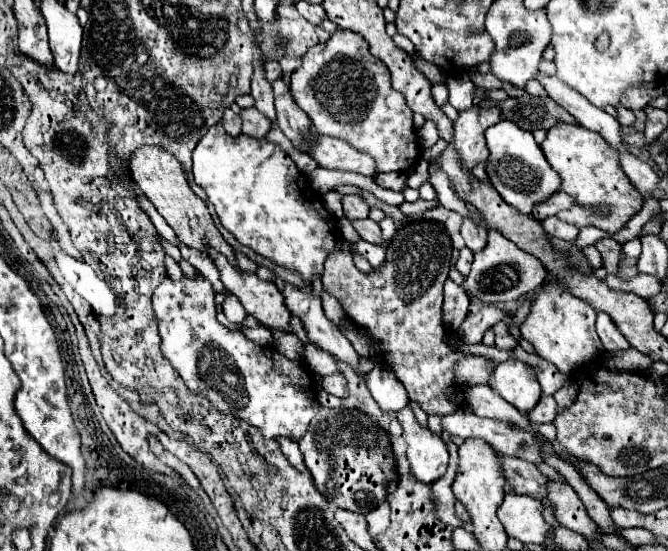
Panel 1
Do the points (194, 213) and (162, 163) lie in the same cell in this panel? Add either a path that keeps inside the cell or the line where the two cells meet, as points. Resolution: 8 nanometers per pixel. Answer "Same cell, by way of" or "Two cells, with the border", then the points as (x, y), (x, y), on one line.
Same cell, by way of (174, 189)

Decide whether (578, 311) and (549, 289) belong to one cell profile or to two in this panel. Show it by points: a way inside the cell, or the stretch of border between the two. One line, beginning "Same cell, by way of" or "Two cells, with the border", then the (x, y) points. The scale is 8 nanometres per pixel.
Same cell, by way of (562, 302)

